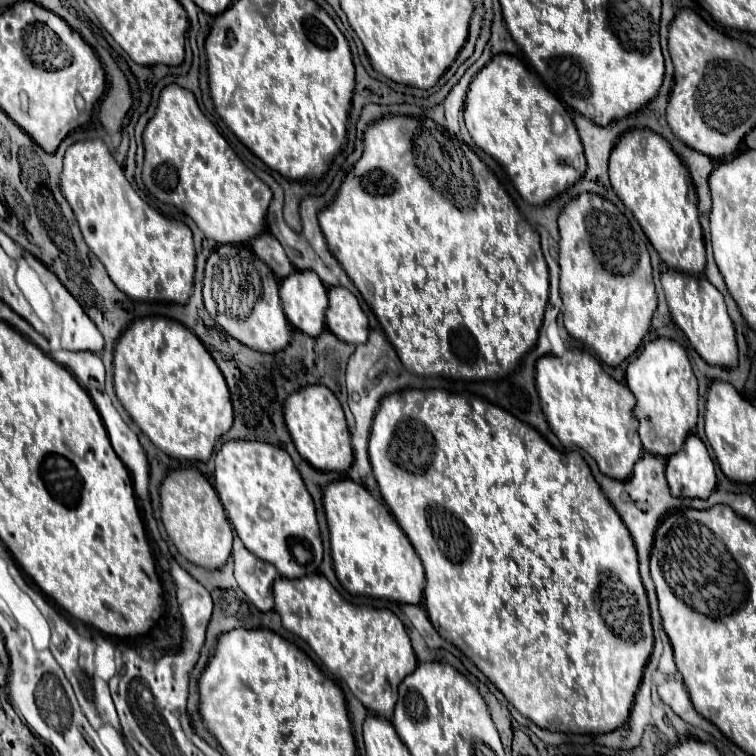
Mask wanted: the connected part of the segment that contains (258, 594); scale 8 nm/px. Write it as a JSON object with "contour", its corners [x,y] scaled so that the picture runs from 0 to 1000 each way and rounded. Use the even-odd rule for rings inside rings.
{"contour":[[[310,709],[310,762],[315,775],[323,780],[323,786],[333,794],[333,799],[354,810],[362,804],[362,788],[360,788],[360,772],[368,765],[368,754],[344,738],[339,738],[333,730],[323,725],[323,720]]]}

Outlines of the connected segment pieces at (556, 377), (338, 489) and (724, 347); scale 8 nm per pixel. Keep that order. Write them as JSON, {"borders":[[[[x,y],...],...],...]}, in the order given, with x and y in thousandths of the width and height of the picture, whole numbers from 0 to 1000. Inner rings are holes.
{"borders":[[[[751,463],[746,471],[717,471],[709,481],[709,513],[717,545],[746,590],[762,590],[780,601],[794,624],[828,635],[849,603],[844,579],[844,556],[839,550],[839,521],[807,500],[794,479],[775,463]]],[[[447,635],[429,646],[429,675],[437,698],[442,754],[460,783],[511,791],[529,799],[556,799],[561,749],[542,714],[505,664],[500,664],[474,638]]],[[[884,357],[876,362],[876,381],[892,429],[910,444],[915,460],[926,468],[926,474],[934,481],[947,481],[963,489],[974,487],[976,484],[974,444],[971,444],[971,429],[960,413],[958,392],[931,365],[902,362],[894,357]]]]}

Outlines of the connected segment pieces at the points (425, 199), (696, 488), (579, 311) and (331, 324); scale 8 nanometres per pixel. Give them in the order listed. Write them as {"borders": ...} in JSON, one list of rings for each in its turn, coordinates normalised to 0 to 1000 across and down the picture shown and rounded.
{"borders":[[[[508,153],[487,167],[481,177],[481,201],[479,209],[466,222],[468,233],[458,233],[442,267],[421,283],[423,302],[431,312],[437,333],[452,349],[474,386],[492,405],[505,437],[526,466],[537,489],[553,497],[585,497],[603,503],[659,503],[680,489],[688,479],[685,471],[693,471],[712,450],[712,439],[720,421],[720,407],[725,399],[725,352],[714,331],[712,307],[688,286],[683,270],[659,243],[651,228],[630,209],[614,188],[598,185],[587,172],[574,164],[569,156],[542,156],[542,153]]],[[[910,577],[907,587],[881,608],[881,638],[889,656],[934,661],[942,653],[947,619],[923,577]]],[[[767,257],[762,265],[751,267],[738,288],[738,299],[746,431],[757,447],[778,455],[794,479],[815,487],[841,466],[868,410],[868,381],[854,320],[833,302],[831,288],[807,265],[788,257]]],[[[437,381],[434,384],[434,410],[431,429],[450,450],[463,455],[479,455],[487,447],[487,421],[476,407],[474,394],[460,381]]]]}

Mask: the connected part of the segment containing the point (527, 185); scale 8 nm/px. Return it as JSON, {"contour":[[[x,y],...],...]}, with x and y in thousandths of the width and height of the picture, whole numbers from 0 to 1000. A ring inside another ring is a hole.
{"contour":[[[653,74],[622,108],[614,159],[627,188],[675,233],[698,270],[720,270],[775,228],[770,188],[751,146],[683,74]]]}

